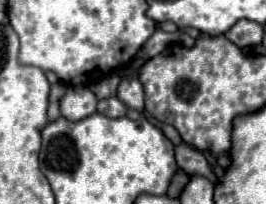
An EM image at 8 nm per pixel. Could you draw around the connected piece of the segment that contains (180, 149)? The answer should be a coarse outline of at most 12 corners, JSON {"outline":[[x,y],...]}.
{"outline":[[189,144],[175,146],[175,160],[187,174],[217,182],[205,156]]}

